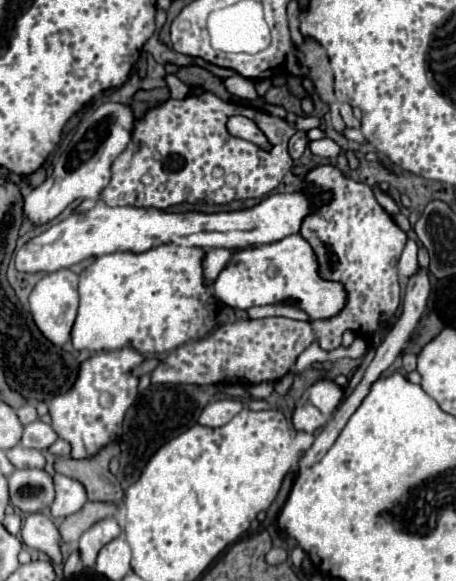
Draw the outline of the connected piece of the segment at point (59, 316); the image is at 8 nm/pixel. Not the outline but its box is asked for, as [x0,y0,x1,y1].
[28,269,78,347]

